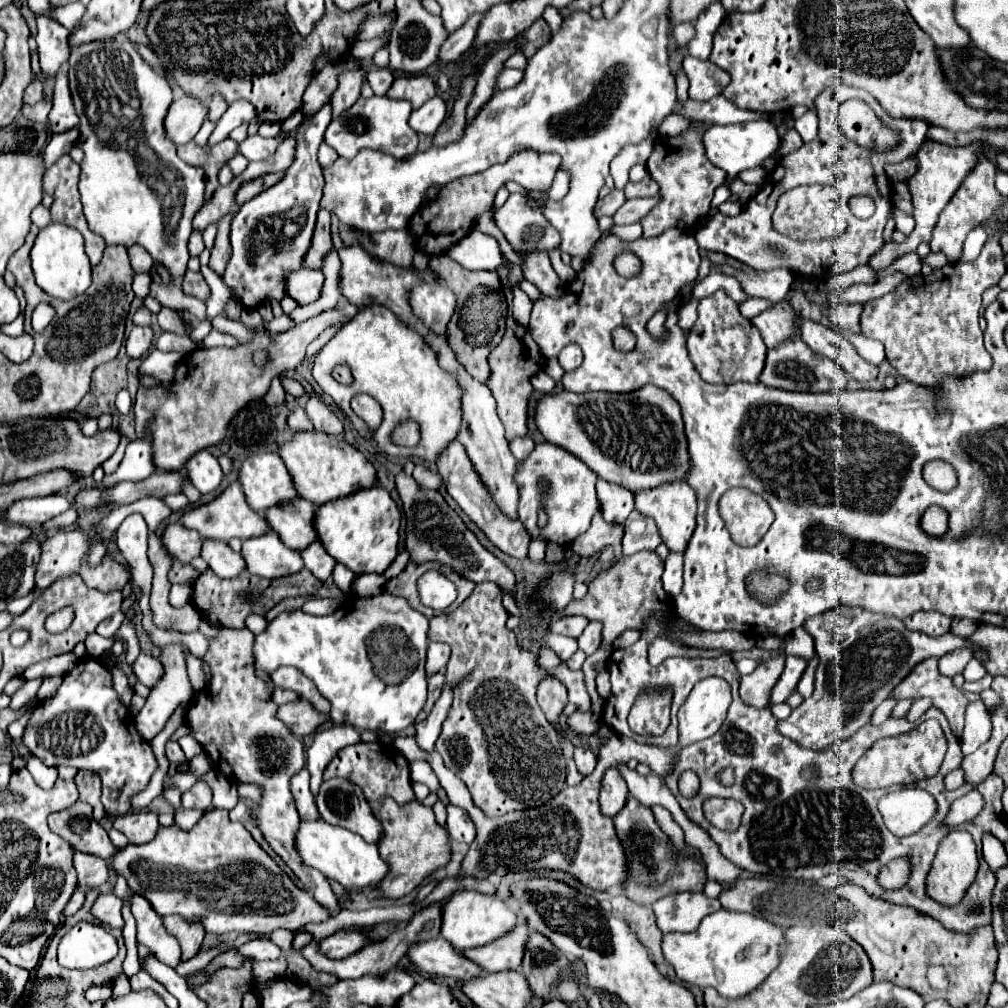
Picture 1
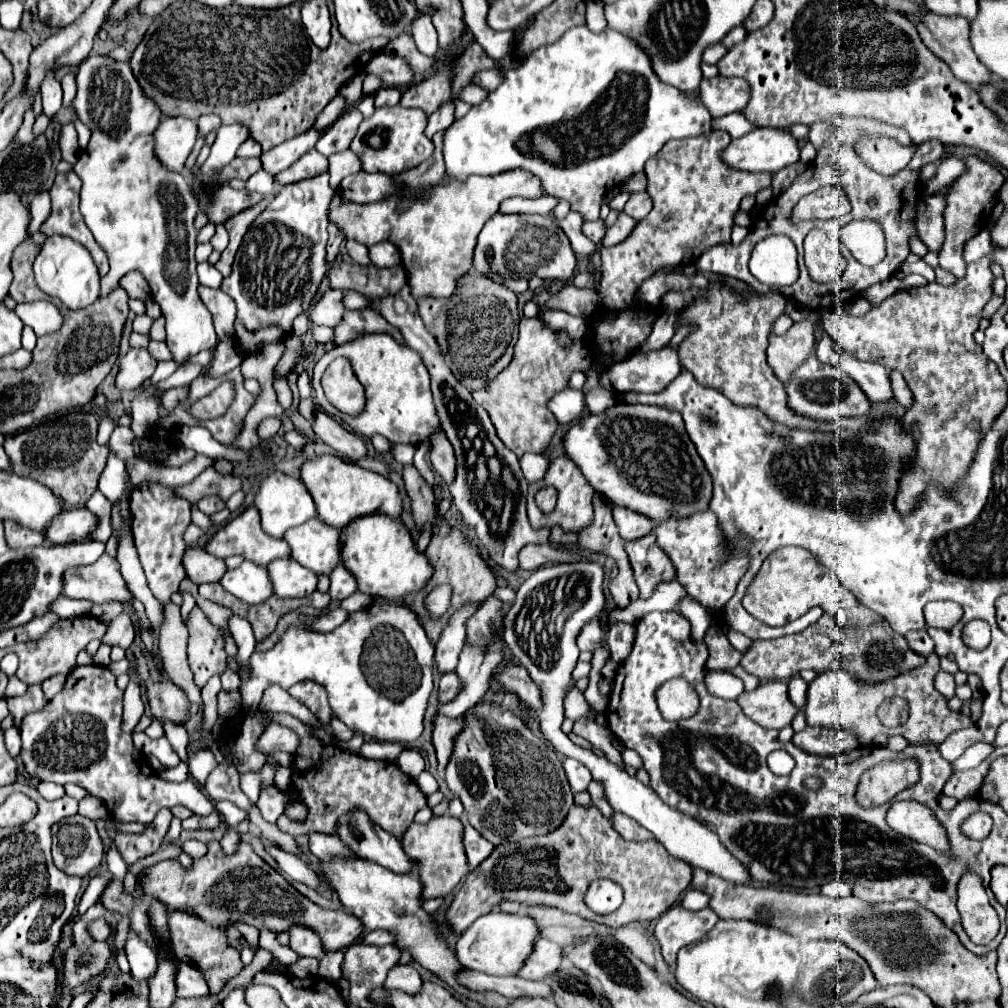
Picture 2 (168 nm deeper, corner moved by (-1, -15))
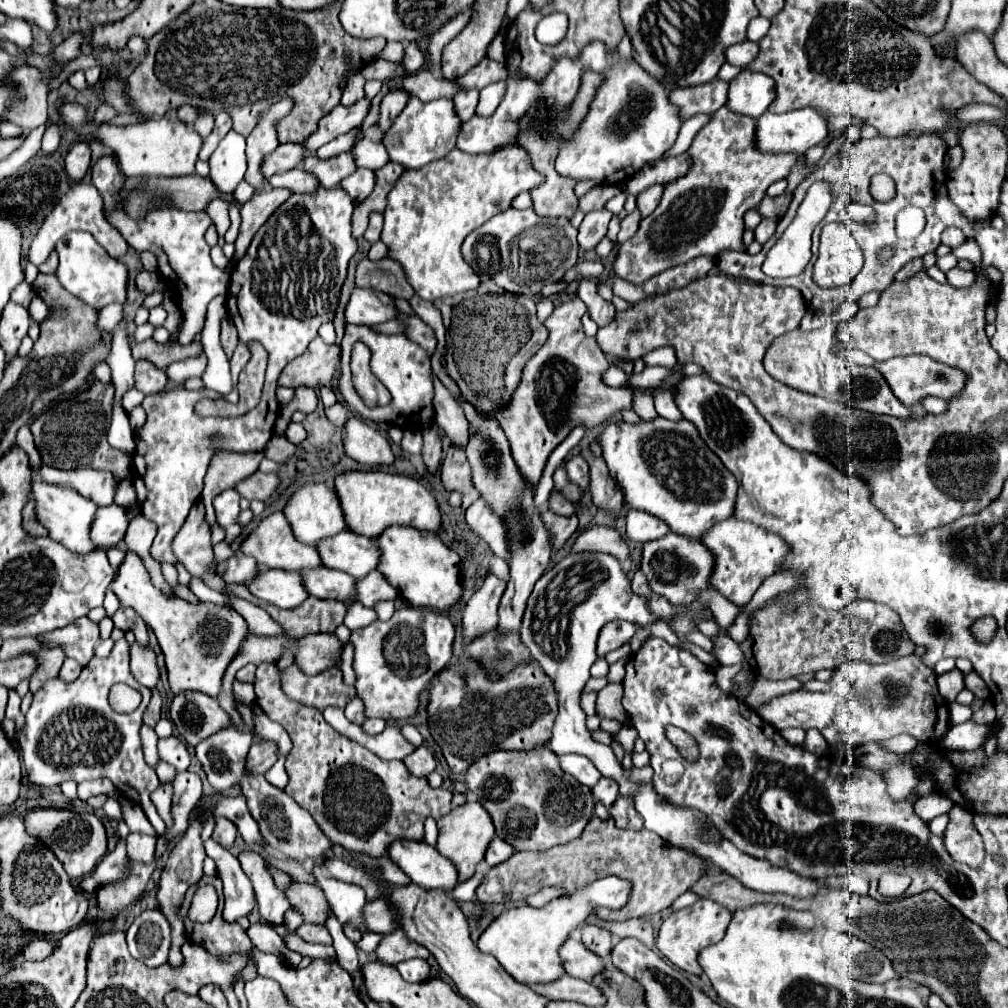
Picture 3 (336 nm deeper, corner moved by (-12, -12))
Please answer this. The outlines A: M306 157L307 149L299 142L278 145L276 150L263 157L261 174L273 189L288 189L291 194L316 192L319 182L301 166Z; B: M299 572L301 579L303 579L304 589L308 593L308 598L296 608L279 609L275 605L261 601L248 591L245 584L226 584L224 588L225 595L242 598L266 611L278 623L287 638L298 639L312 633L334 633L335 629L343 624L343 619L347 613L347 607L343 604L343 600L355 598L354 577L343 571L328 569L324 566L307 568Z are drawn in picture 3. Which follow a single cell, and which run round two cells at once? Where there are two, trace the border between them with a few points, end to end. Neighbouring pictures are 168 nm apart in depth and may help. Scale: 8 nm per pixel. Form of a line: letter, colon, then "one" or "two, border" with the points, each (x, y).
A: two, border (300, 165), (298, 164), (287, 171), (276, 172), (266, 180)
B: two, border (308, 596), (337, 599), (342, 602)

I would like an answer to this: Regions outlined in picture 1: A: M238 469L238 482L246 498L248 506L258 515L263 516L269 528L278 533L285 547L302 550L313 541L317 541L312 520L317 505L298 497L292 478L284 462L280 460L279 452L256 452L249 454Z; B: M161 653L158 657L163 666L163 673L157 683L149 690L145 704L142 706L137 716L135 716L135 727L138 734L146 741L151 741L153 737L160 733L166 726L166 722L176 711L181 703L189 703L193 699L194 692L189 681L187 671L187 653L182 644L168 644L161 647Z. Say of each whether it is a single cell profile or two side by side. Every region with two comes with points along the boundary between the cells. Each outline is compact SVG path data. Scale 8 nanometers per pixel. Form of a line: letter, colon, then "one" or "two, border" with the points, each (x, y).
A: two, border (297, 496), (286, 502), (269, 506), (262, 513), (263, 515)
B: one

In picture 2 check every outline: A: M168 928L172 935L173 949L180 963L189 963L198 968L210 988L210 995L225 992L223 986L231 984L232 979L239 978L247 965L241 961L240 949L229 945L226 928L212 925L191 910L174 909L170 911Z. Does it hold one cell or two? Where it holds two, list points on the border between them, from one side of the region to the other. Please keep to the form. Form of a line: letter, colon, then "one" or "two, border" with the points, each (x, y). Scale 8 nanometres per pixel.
A: one

